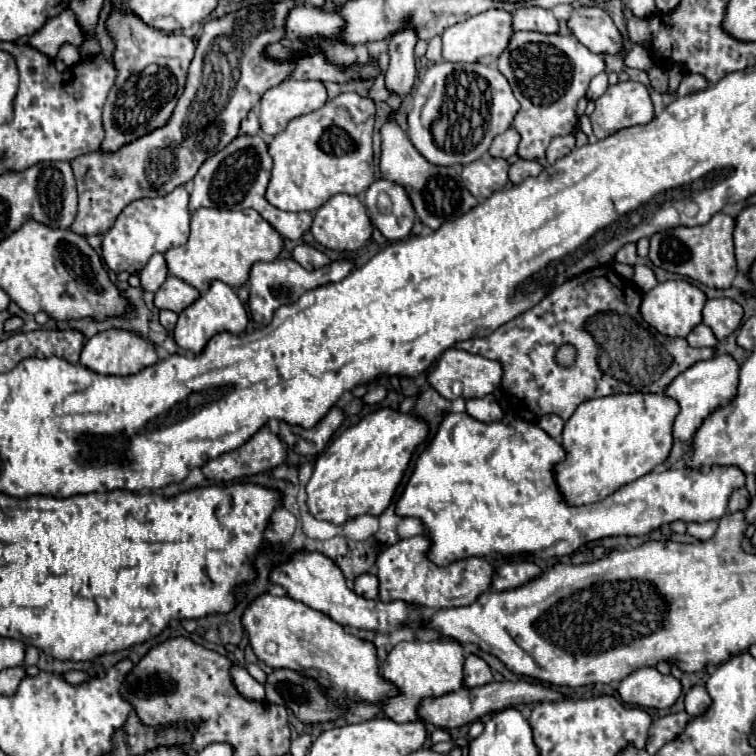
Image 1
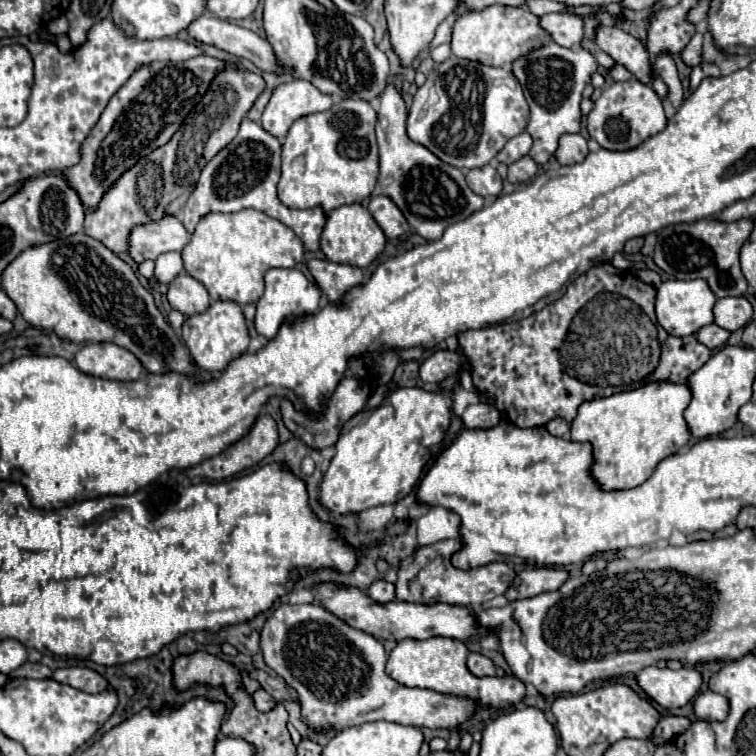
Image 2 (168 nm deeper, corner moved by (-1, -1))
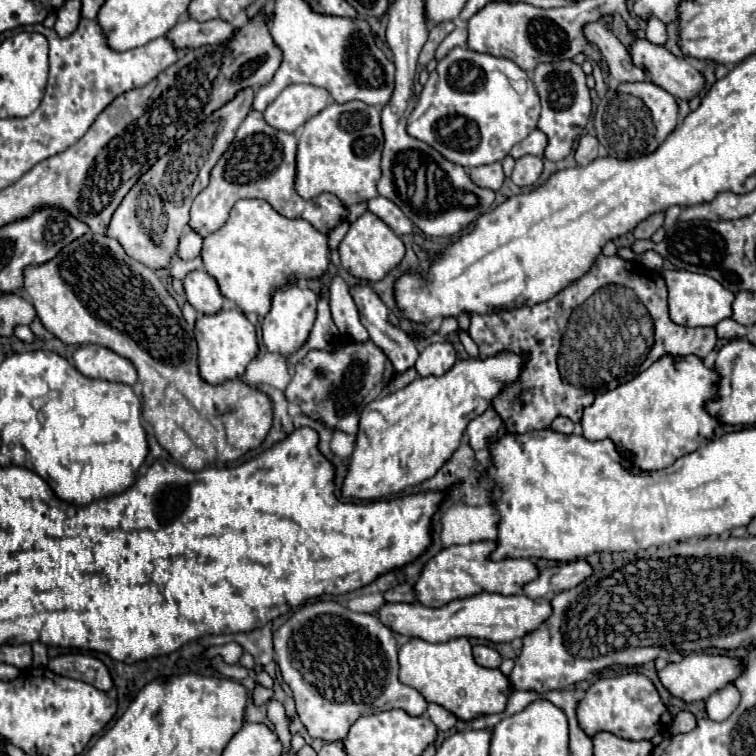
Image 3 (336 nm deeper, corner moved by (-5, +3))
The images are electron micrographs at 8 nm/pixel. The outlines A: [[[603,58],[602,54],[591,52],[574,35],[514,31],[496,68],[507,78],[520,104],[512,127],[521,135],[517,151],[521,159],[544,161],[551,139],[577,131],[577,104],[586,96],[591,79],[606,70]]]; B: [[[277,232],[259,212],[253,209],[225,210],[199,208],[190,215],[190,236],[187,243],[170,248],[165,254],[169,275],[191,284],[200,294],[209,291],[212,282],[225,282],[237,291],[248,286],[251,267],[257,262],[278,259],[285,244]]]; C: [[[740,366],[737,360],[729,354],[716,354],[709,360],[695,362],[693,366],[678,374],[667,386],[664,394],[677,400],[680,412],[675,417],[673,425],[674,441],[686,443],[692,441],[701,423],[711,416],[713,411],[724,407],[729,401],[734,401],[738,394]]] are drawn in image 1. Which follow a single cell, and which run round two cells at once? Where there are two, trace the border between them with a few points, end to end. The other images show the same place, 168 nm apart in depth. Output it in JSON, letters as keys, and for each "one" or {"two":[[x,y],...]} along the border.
{"A":"one","B":"one","C":"one"}

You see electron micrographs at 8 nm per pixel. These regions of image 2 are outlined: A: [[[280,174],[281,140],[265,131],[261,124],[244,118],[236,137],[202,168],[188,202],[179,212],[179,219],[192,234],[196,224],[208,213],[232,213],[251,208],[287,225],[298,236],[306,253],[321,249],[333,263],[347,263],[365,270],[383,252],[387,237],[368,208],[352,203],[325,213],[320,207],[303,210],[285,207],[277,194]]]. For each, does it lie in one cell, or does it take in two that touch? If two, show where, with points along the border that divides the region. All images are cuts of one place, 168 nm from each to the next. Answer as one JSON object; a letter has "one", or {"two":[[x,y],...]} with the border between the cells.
{"A":{"two":[[325,213],[325,222],[319,236],[320,248]]}}

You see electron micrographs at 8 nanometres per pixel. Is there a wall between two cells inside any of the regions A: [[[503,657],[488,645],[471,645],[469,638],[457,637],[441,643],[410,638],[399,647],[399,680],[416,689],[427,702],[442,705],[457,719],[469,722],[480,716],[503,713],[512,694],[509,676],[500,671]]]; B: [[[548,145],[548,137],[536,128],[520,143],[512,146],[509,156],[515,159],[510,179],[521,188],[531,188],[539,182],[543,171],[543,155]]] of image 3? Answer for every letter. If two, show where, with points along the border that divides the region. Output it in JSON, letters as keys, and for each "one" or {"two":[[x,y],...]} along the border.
{"A":{"two":[[473,647],[473,658],[479,664],[498,668]]},"B":{"two":[[542,158],[534,154],[525,154],[515,159]]}}

